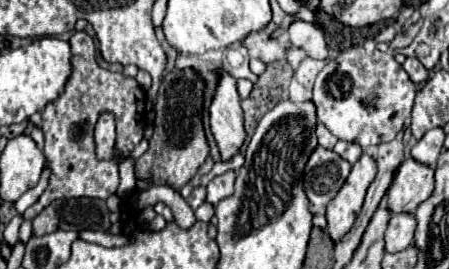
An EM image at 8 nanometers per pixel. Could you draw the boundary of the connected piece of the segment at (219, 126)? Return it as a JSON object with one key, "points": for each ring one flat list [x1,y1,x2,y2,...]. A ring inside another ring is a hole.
{"points":[[223,74,217,86,217,94,211,102,211,132,219,144,221,160,227,162,239,154,247,134,243,126,241,98,237,92,237,80]]}

